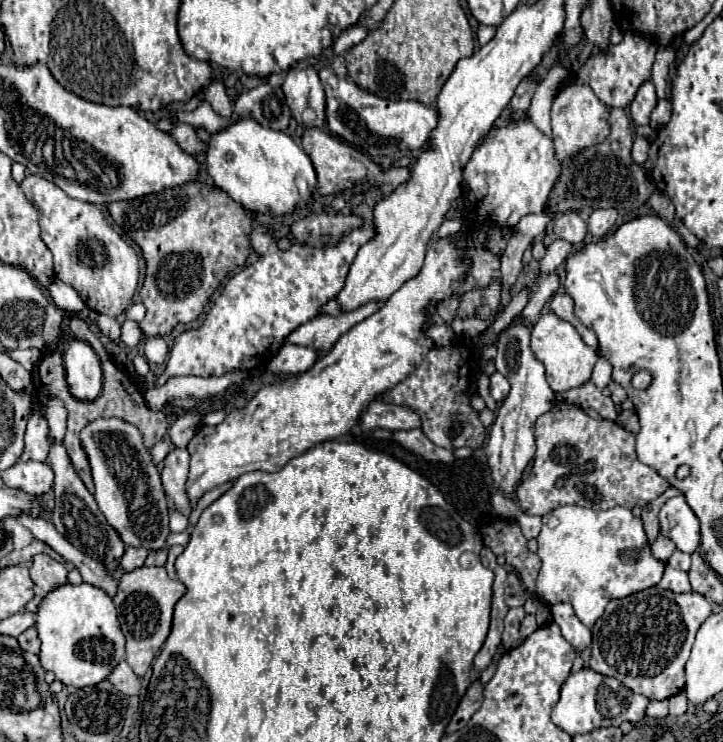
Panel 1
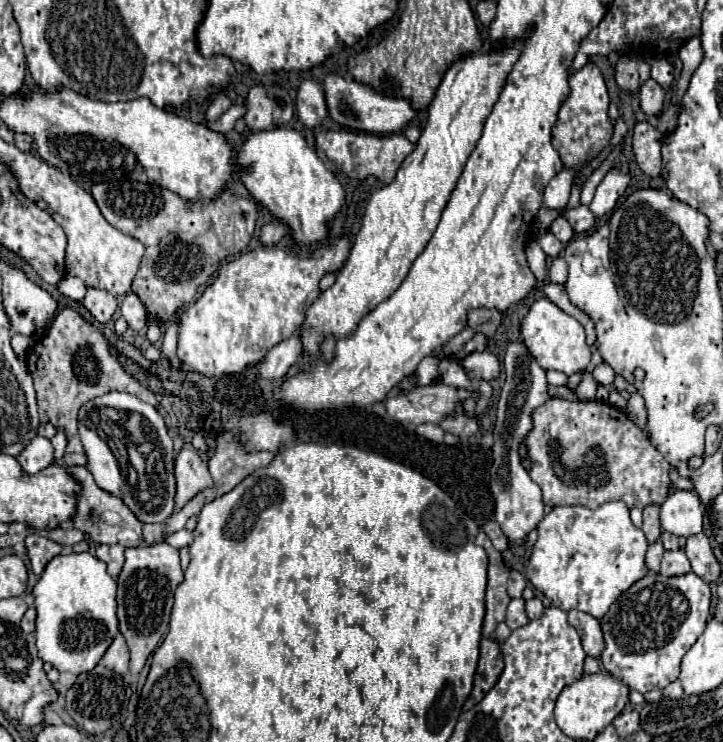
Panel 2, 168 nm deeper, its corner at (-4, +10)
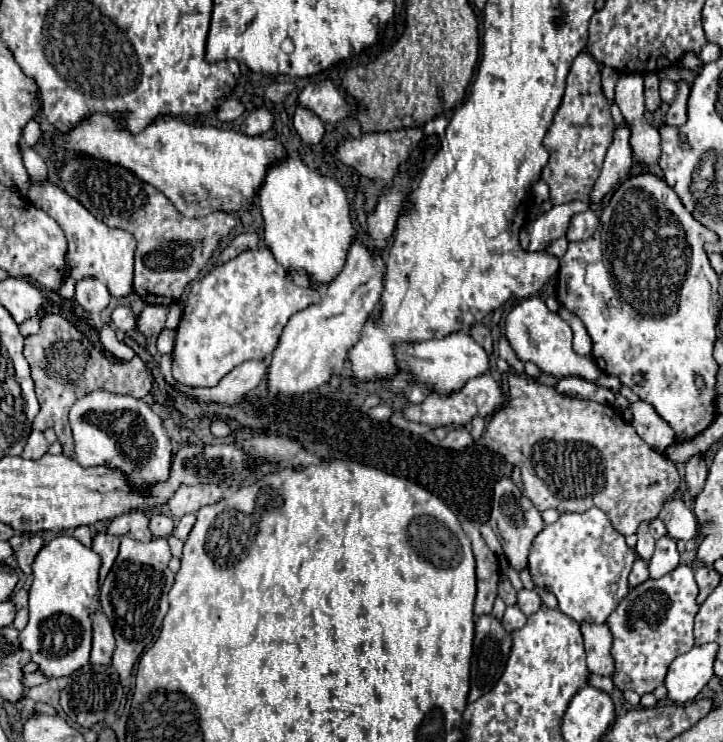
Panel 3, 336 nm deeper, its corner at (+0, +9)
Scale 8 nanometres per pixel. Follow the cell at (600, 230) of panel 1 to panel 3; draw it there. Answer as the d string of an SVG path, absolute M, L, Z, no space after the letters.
M623 122L621 126L615 128L613 144L607 150L601 176L599 176L593 192L591 192L593 202L601 202L601 198L609 190L619 186L619 182L629 176L629 168L633 166L633 150L629 144L629 136L631 136L631 130L629 130L627 122Z

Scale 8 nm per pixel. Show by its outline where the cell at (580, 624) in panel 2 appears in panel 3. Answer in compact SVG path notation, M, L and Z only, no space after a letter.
M581 624L581 632L585 638L585 652L587 652L587 668L591 674L613 676L615 662L611 656L613 634L609 626L595 626L595 624Z

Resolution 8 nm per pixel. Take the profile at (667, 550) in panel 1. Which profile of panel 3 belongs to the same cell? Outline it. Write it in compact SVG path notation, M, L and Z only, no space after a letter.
M641 558L635 560L633 570L629 574L629 588L635 588L639 584L643 584L649 578L649 570L647 570L647 562L643 562Z

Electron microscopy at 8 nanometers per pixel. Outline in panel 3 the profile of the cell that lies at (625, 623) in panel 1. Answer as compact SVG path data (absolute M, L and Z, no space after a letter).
M679 564L663 578L639 584L623 598L623 602L619 602L607 624L615 636L613 658L617 672L613 682L621 692L653 692L659 684L663 684L667 666L679 654L685 654L693 648L693 618L699 610L695 596L697 582L693 578L693 570L685 564Z

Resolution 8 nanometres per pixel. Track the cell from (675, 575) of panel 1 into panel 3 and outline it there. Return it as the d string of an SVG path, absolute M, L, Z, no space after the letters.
M663 536L655 544L655 554L649 560L649 578L661 578L667 572L671 572L675 566L679 566L679 552L675 546L675 540L669 536Z

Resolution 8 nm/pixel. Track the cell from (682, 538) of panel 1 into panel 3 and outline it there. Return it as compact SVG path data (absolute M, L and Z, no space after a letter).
M681 498L667 502L659 514L663 518L669 538L673 540L691 540L697 534L697 518L695 514L683 504Z

